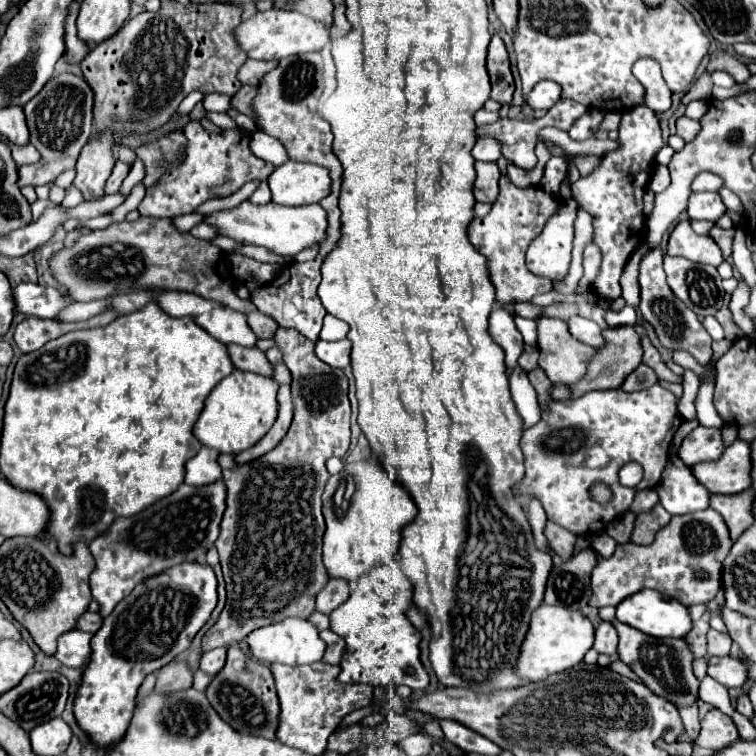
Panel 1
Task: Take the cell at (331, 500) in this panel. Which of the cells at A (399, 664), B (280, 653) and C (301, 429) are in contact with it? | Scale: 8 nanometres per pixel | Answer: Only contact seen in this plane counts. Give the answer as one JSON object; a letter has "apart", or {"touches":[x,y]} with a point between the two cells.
{"A":{"touches":[372,567]},"B":"apart","C":{"touches":[324,531]}}

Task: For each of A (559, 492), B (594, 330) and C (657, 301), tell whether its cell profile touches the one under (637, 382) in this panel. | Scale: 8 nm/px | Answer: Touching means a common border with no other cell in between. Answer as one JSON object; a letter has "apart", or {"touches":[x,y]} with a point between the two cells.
{"A":{"touches":[638,390]},"B":"apart","C":"apart"}

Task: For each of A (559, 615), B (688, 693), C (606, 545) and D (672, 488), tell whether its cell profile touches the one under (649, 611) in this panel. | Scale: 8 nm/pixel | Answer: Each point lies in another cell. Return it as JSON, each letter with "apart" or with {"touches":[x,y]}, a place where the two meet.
{"A":"apart","B":{"touches":[645,632]},"C":"apart","D":"apart"}

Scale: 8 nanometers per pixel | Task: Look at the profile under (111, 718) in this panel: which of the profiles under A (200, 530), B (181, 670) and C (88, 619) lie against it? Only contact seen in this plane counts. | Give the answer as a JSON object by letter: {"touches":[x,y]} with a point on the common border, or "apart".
{"A":{"touches":[147,578]},"B":{"touches":[163,666]},"C":{"touches":[100,626]}}

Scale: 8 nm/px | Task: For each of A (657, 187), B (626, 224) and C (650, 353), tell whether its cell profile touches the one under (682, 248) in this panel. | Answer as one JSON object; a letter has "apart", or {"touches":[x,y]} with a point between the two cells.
{"A":"apart","B":"apart","C":"apart"}

